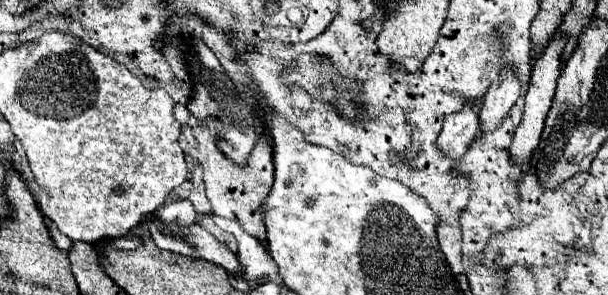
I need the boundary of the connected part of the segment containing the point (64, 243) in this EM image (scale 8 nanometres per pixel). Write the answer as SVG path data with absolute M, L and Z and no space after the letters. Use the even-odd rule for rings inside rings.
M51 223L49 231L51 231L51 237L53 237L53 241L55 241L55 245L57 245L59 249L65 249L65 251L69 251L69 249L71 249L73 241L71 241L67 235L63 235L63 233L55 227L55 223Z

